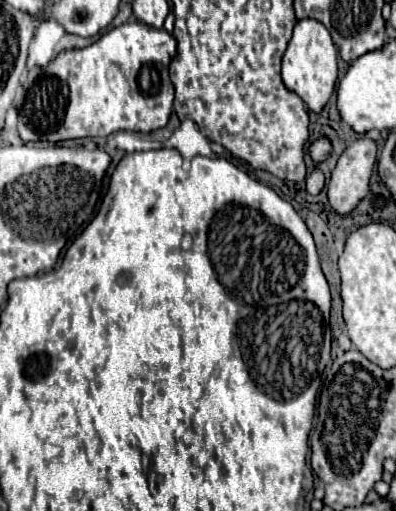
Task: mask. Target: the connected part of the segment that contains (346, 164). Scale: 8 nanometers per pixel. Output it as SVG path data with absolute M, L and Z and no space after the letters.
M371 137L355 139L341 153L331 179L329 179L329 203L339 213L351 213L355 205L367 195L369 179L375 165L377 143Z

